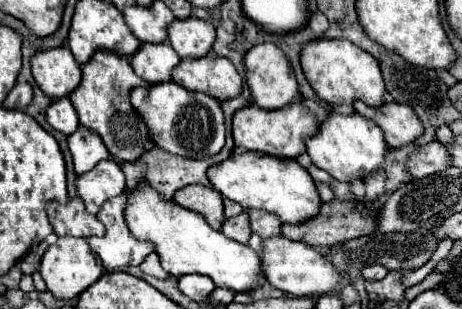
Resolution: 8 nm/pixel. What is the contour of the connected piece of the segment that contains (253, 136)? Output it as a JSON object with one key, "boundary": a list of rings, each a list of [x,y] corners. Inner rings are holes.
{"boundary":[[[301,102],[285,106],[281,110],[273,110],[273,112],[251,104],[233,116],[233,140],[237,150],[253,150],[269,156],[297,158],[305,152],[305,138],[317,132],[319,132],[317,118]]]}

